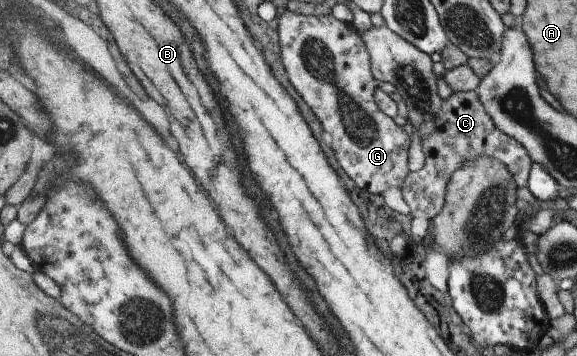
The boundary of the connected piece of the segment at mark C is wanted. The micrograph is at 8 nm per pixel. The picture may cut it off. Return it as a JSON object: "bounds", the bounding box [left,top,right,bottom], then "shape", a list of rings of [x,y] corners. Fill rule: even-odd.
{"bounds":[402,91,534,221],"shape":[[[476,91],[452,93],[448,100],[443,101],[437,125],[439,126],[437,132],[422,142],[424,167],[411,172],[402,188],[414,218],[422,217],[431,221],[435,219],[445,205],[445,194],[453,174],[469,161],[479,157],[503,162],[520,188],[529,183],[534,163],[529,150],[518,139],[502,132],[494,124],[493,118],[481,103]]]}

